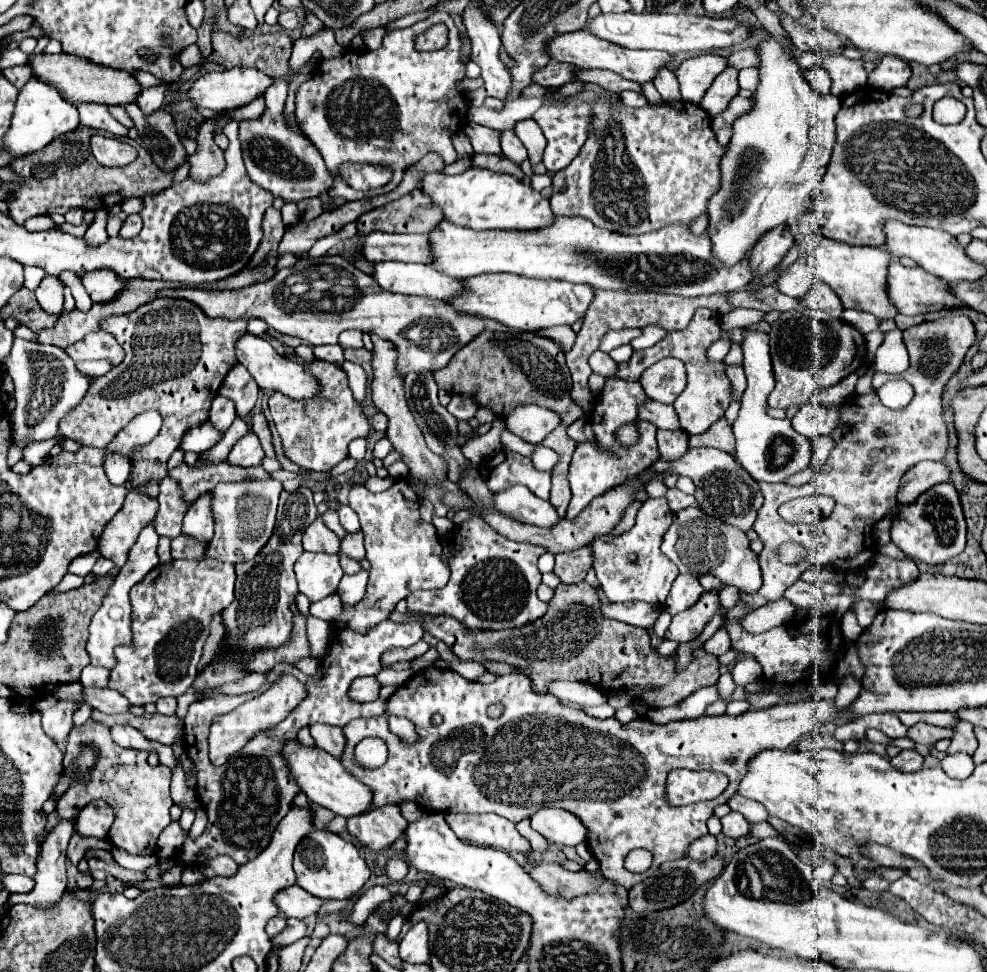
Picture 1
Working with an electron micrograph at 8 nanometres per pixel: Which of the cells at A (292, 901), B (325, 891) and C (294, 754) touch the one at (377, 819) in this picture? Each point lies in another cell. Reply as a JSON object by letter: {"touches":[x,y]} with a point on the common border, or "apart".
{"A":"apart","B":{"touches":[355,842]},"C":{"touches":[359,815]}}

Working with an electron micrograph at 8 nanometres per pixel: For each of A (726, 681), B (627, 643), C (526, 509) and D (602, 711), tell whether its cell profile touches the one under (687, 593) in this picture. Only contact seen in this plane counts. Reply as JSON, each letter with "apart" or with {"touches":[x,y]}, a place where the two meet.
{"A":"apart","B":"apart","C":"apart","D":"apart"}

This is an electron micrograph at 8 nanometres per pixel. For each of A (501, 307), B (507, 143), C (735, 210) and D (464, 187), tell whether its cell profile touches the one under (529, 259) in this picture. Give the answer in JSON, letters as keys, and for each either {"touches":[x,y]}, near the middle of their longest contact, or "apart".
{"A":{"touches":[533,277]},"B":"apart","C":{"touches":[718,257]},"D":{"touches":[499,229]}}

